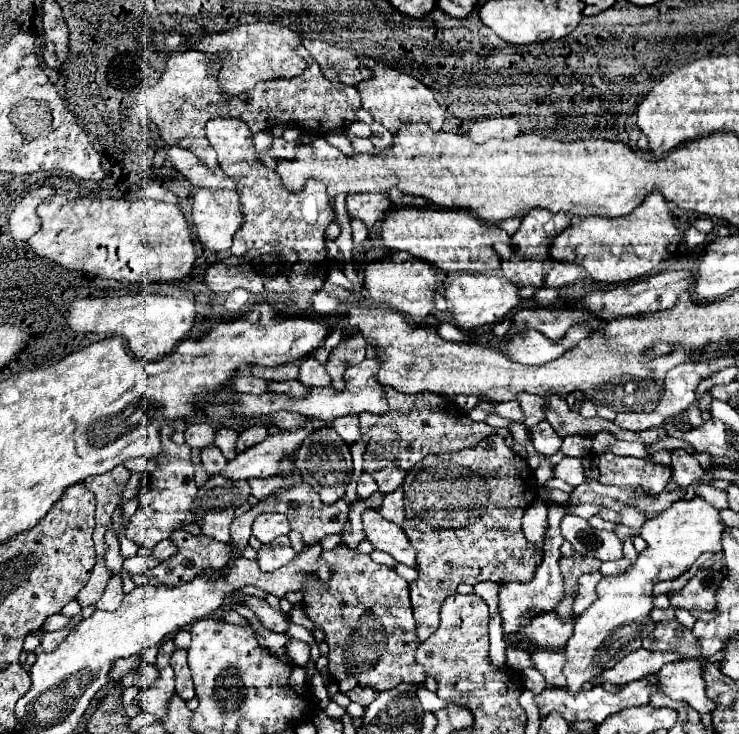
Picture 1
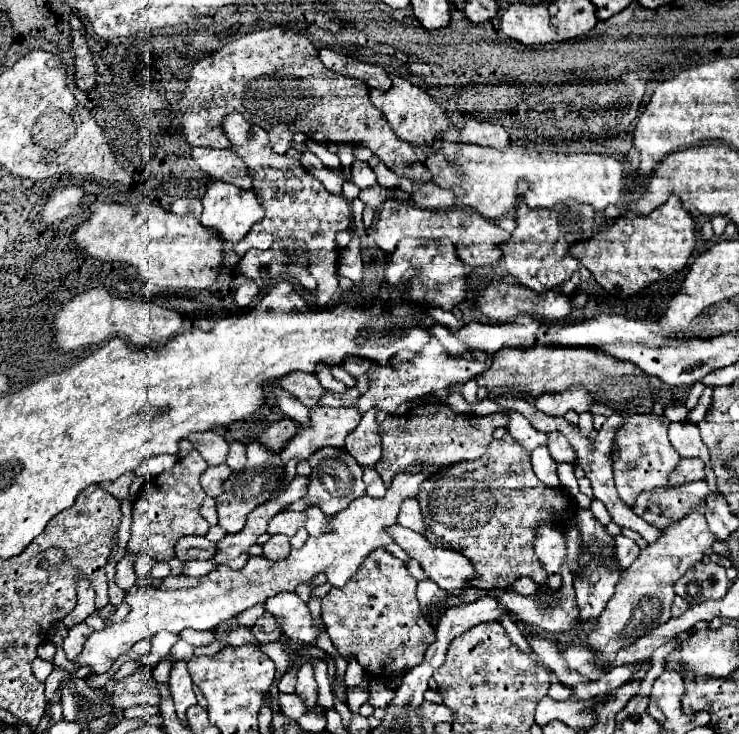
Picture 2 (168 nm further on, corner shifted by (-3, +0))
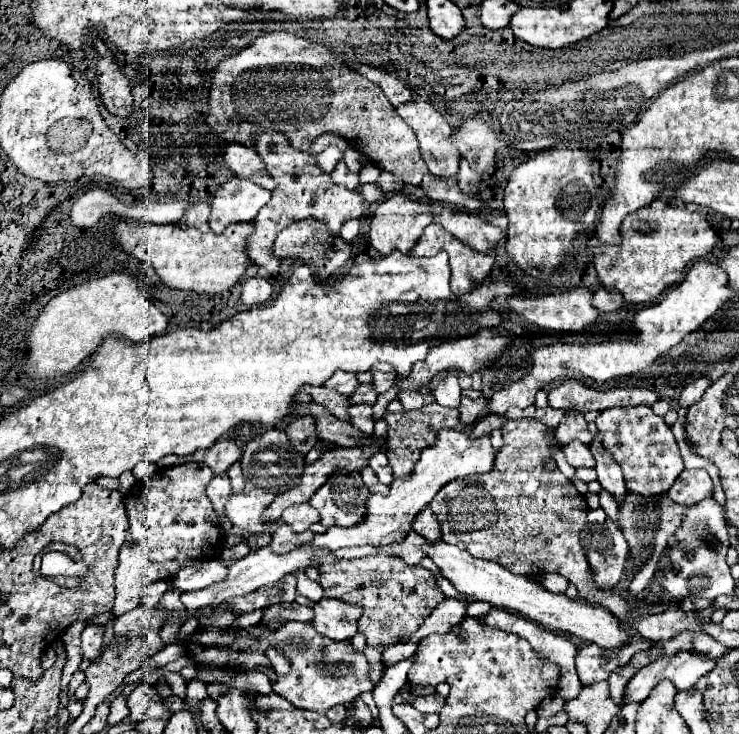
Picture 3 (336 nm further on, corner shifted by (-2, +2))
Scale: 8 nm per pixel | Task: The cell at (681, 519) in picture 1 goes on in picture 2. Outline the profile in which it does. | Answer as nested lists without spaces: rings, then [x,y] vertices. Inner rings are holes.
[[[692,512],[674,526],[668,526],[654,544],[648,544],[638,554],[638,558],[624,570],[624,576],[616,584],[616,592],[606,604],[602,616],[598,616],[594,630],[588,632],[586,642],[594,652],[598,652],[600,660],[614,660],[618,650],[630,646],[634,640],[646,636],[650,630],[672,618],[670,608],[676,596],[676,580],[710,552],[712,542],[714,534],[708,530],[704,514]]]

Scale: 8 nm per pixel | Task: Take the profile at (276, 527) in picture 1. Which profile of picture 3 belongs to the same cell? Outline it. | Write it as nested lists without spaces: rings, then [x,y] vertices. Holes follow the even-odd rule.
[[[295,504],[295,506],[289,506],[283,516],[285,524],[293,530],[293,532],[303,532],[307,530],[313,522],[319,522],[319,512],[313,510],[309,504]]]

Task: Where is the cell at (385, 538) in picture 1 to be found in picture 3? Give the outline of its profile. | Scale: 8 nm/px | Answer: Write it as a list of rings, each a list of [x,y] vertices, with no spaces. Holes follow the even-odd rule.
[[[443,540],[425,544],[425,554],[439,566],[441,574],[457,588],[457,592],[461,592],[463,596],[471,600],[483,600],[495,608],[517,612],[523,618],[537,622],[545,630],[577,636],[581,640],[595,642],[609,650],[617,650],[629,640],[621,622],[613,614],[609,614],[609,610],[605,610],[603,606],[577,602],[577,600],[567,598],[565,594],[549,592],[541,584],[529,580],[527,576],[511,574],[507,568],[499,566],[497,562],[473,558],[467,550],[461,550],[459,546],[453,546],[453,544],[445,544]]]

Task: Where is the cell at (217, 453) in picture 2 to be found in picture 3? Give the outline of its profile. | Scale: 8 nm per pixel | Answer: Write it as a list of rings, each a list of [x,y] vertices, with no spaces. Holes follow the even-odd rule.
[[[217,440],[217,468],[215,474],[227,472],[233,462],[241,458],[241,448],[233,440]]]

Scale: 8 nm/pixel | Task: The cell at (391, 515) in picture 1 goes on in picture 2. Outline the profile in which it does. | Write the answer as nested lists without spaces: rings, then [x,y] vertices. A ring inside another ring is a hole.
[[[404,500],[402,508],[400,508],[400,516],[398,516],[398,524],[400,526],[406,526],[414,532],[420,532],[424,534],[426,532],[426,524],[422,520],[422,514],[420,514],[420,506],[416,500]]]

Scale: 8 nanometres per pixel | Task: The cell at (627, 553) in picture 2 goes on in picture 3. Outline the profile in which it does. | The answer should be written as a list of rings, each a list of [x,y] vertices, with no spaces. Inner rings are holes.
[[[601,490],[601,494],[599,494],[599,498],[601,498],[601,508],[609,514],[609,518],[617,524],[617,504],[615,504],[615,500],[613,500],[613,496],[609,496],[605,490]]]

